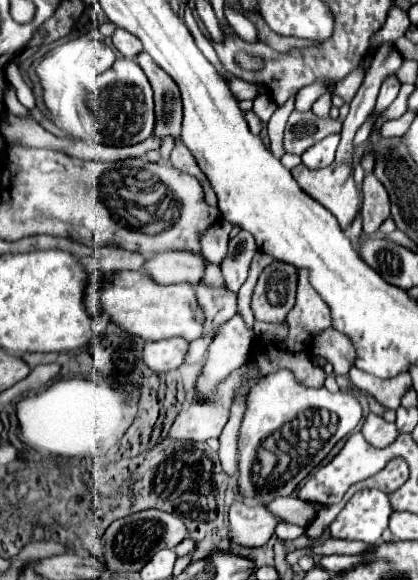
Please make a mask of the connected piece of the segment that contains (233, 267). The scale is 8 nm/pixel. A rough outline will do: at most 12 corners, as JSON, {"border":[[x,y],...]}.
{"border":[[239,230],[229,240],[229,258],[221,270],[231,292],[247,280],[257,252],[253,236]]}

